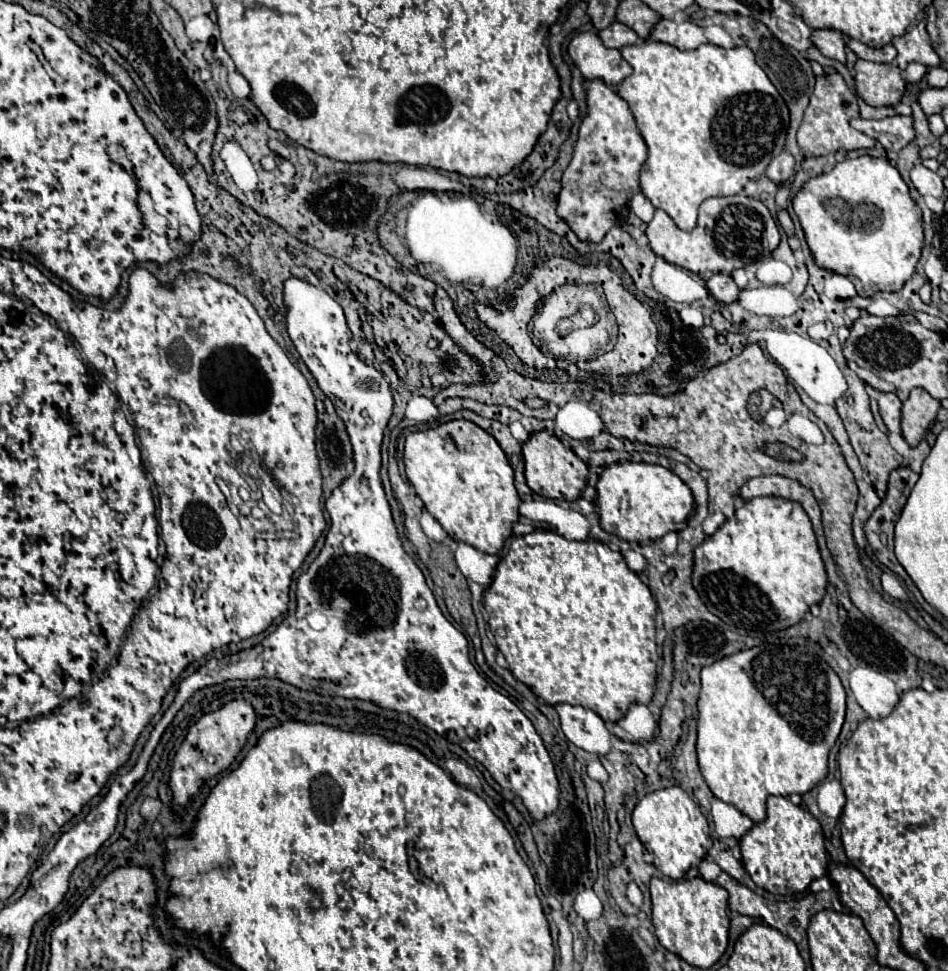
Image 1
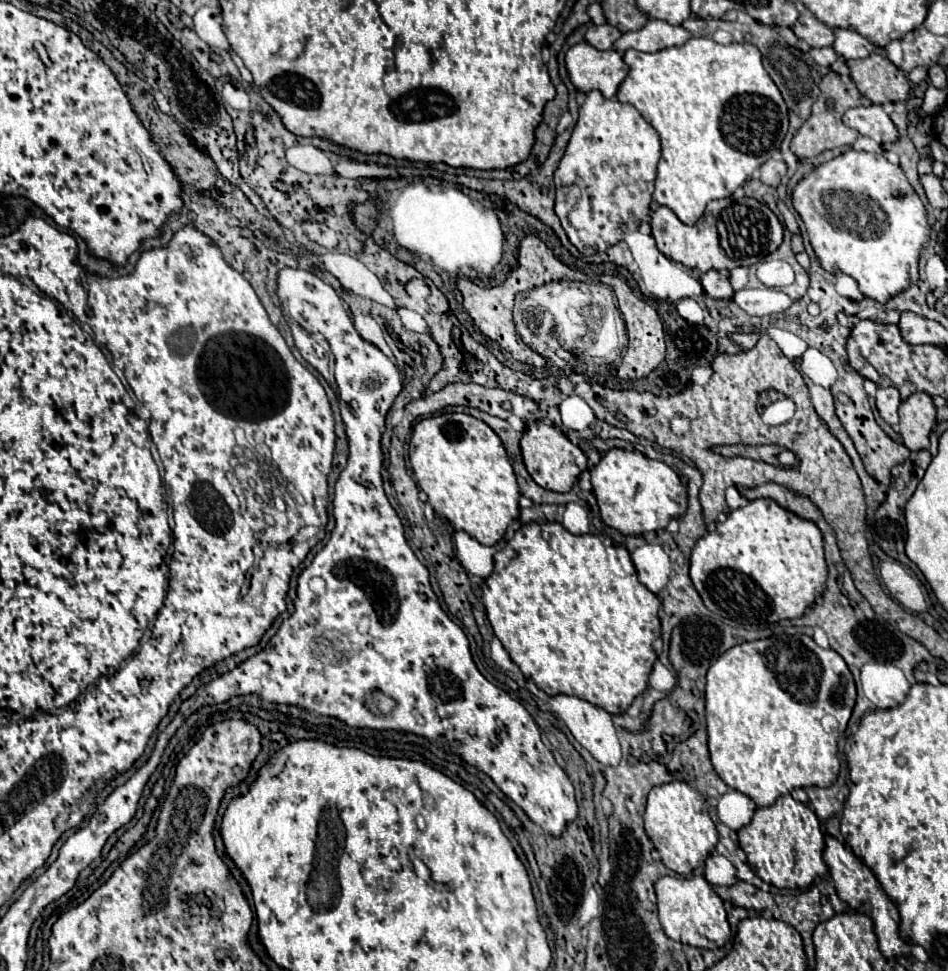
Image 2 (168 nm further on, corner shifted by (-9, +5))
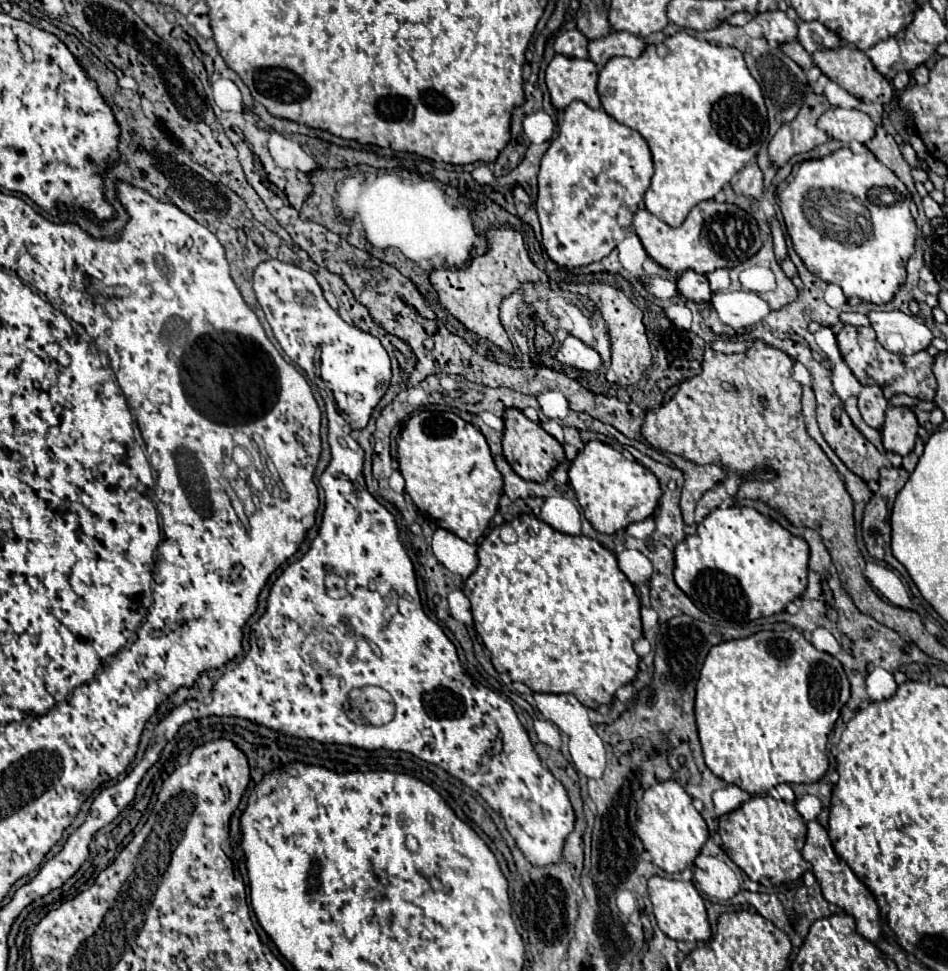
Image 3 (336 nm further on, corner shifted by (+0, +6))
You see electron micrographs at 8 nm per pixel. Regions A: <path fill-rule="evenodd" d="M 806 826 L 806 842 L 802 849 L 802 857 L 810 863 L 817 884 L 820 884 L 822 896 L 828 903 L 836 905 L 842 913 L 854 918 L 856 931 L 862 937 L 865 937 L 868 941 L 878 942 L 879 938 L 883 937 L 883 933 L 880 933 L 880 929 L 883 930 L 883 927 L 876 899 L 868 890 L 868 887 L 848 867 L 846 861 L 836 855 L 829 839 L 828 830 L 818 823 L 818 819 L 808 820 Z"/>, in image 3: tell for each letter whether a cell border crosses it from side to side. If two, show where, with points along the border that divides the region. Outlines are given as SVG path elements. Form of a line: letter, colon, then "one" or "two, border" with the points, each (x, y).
A: one

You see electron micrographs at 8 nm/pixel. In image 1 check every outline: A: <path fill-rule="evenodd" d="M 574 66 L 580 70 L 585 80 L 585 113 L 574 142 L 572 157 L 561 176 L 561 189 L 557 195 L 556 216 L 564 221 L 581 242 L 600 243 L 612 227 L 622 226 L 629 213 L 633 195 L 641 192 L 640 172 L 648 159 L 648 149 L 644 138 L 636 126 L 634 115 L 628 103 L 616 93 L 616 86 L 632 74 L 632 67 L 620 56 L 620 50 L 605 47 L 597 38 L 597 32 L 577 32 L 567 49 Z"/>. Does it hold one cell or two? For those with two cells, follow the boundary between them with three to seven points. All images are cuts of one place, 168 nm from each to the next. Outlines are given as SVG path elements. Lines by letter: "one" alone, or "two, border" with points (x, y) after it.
A: two, border (585, 82), (598, 78), (614, 88)

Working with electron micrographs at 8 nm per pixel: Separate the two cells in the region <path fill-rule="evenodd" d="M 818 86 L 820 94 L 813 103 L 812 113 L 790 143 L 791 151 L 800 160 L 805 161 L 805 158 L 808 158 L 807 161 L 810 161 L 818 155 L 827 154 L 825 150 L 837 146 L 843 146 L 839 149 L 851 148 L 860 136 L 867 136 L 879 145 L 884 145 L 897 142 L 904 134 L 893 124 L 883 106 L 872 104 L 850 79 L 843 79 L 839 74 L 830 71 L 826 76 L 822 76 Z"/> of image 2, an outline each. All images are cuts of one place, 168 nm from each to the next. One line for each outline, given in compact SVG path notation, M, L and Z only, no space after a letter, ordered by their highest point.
M830 71L826 76L822 76L819 82L820 94L815 103L813 103L812 113L809 119L804 122L795 133L794 138L791 140L790 149L796 156L805 161L812 160L818 155L825 155L825 150L837 148L839 149L851 148L853 143L860 137L857 130L850 129L843 123L843 114L849 108L853 107L869 107L871 102L857 90L857 86L850 79L843 79L839 74Z
M871 103L869 107L849 108L843 114L842 121L850 129L857 130L860 136L867 136L879 145L897 142L904 134L893 124L882 105Z

